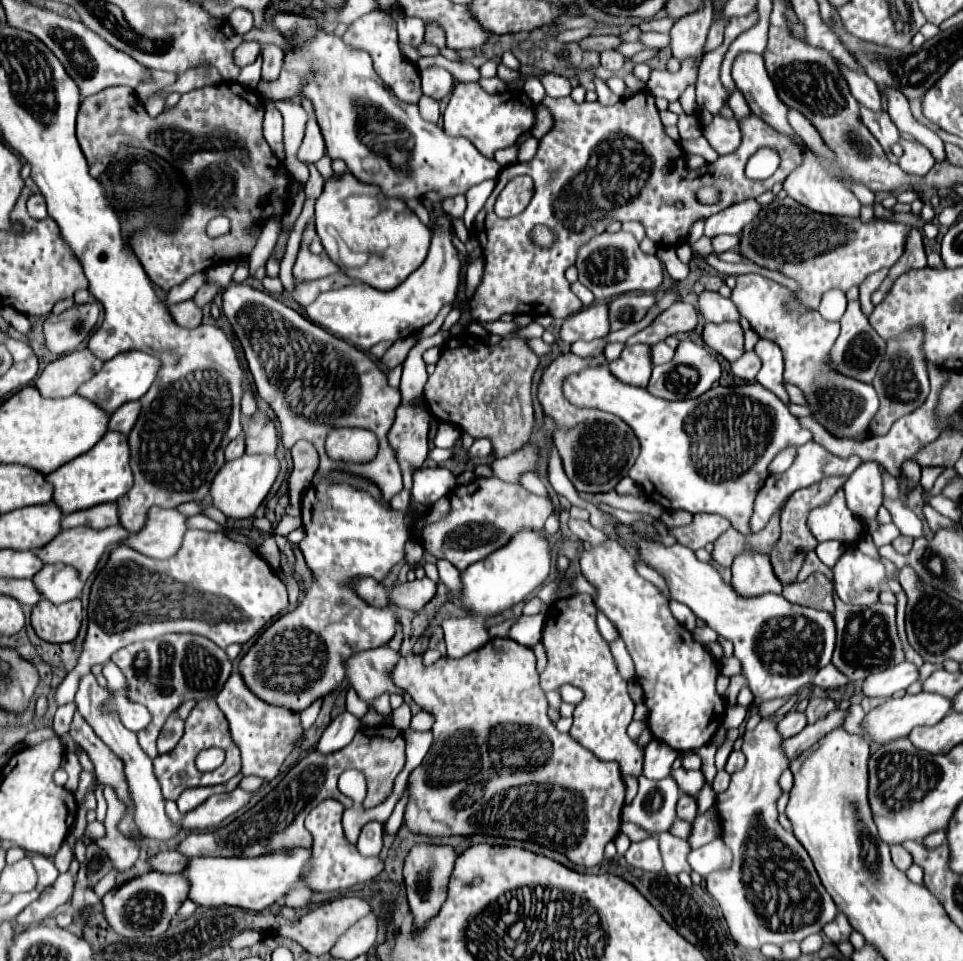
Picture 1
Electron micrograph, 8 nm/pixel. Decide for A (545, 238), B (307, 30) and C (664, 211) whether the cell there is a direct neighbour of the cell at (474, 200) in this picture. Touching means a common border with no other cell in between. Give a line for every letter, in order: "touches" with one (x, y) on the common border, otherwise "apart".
A: apart
B: touches (480, 182)
C: touches (474, 219)

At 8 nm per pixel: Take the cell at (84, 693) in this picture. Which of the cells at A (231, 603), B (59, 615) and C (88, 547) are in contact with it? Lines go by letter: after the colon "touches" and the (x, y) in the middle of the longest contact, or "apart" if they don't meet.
A: touches (78, 684)
B: apart
C: apart

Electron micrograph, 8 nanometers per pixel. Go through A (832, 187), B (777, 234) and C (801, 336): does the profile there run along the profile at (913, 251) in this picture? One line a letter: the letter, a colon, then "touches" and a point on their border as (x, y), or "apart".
A: apart
B: touches (902, 249)
C: apart

